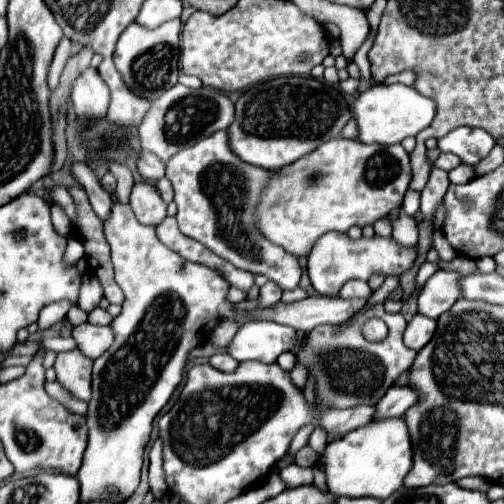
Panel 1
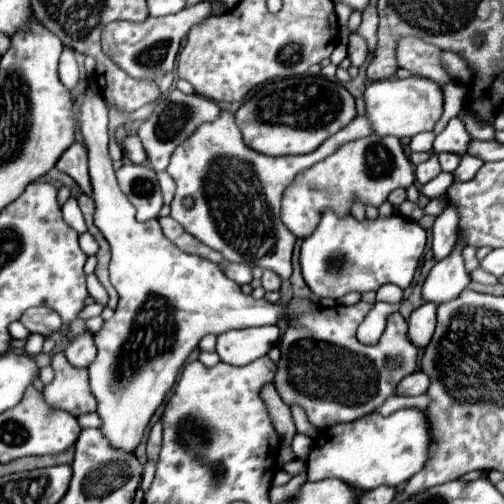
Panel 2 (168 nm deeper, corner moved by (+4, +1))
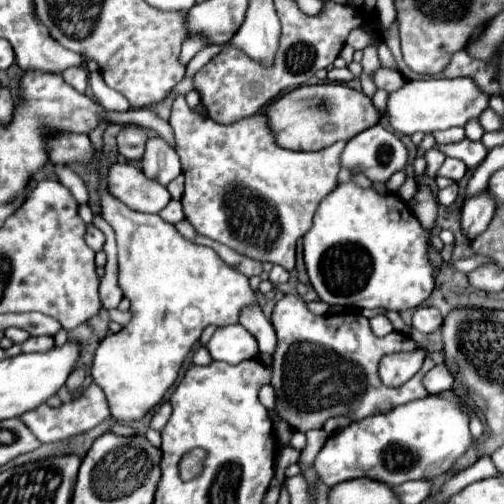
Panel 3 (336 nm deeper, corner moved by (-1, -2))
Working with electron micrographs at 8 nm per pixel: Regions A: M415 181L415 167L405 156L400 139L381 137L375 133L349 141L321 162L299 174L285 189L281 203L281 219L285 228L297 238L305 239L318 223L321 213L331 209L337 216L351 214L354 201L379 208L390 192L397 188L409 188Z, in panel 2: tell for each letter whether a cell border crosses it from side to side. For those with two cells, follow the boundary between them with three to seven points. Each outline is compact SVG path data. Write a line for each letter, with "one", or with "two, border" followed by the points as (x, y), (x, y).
A: one

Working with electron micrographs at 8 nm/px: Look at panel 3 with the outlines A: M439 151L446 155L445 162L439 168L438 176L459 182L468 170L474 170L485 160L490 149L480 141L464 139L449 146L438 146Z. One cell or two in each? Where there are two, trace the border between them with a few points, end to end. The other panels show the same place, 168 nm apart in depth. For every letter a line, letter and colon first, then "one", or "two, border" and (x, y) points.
A: two, border (446, 157), (458, 158), (468, 169)

